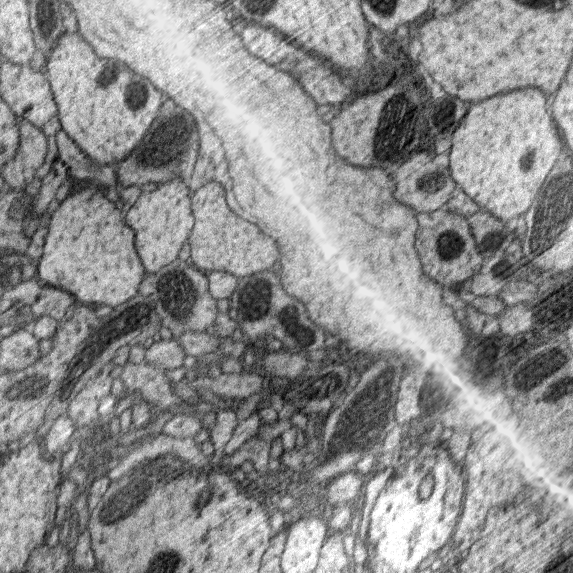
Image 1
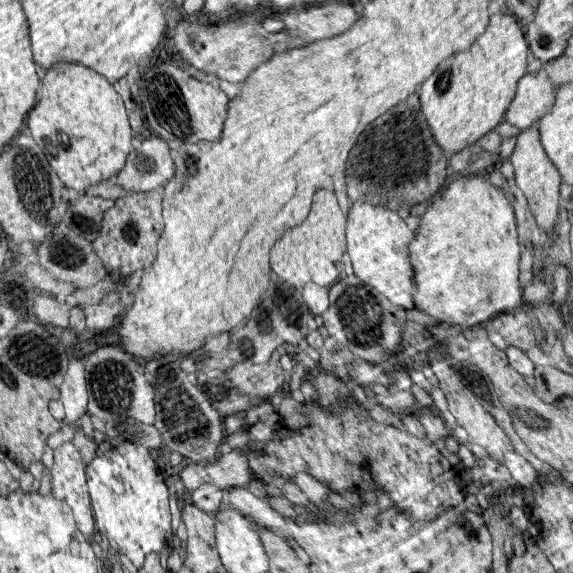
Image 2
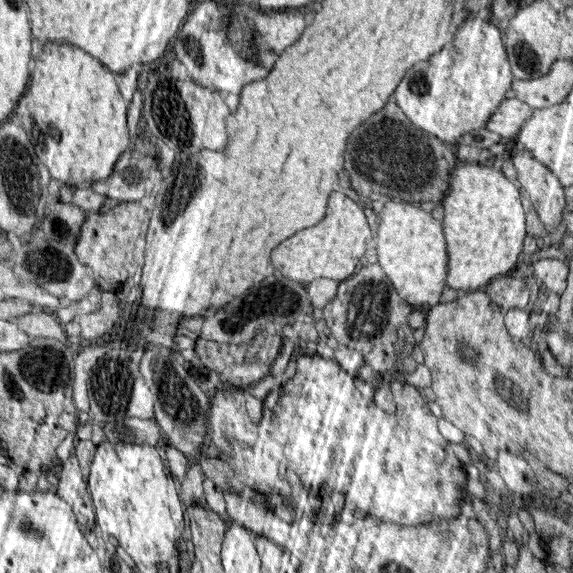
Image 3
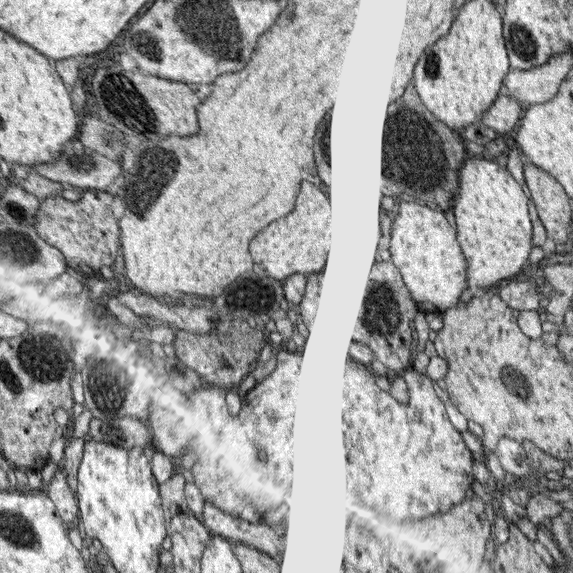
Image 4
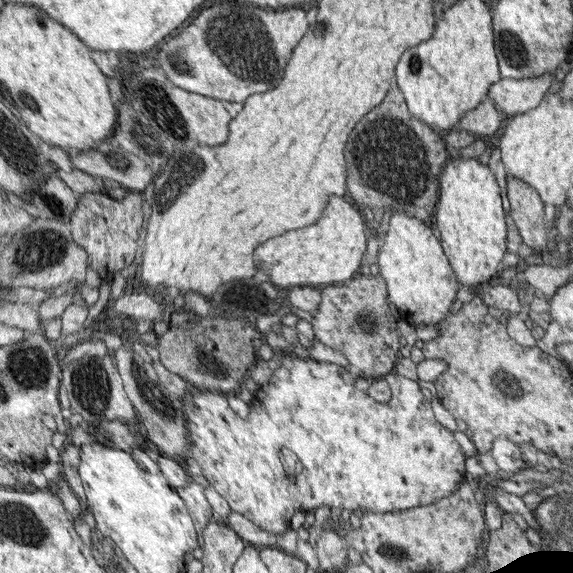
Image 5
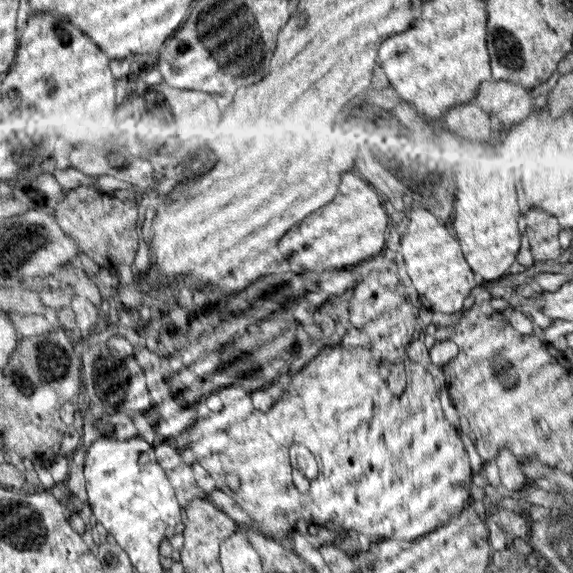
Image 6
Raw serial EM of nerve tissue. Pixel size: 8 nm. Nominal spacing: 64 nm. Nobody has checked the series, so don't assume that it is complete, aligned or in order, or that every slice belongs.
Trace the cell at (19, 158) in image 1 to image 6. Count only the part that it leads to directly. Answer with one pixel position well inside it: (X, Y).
(542, 231)

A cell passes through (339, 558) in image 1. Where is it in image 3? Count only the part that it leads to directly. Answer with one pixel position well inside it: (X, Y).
(208, 530)

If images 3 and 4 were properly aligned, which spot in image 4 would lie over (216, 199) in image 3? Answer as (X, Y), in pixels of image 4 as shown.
(194, 188)

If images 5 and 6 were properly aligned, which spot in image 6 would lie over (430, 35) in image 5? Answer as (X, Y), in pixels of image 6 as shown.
(416, 27)

